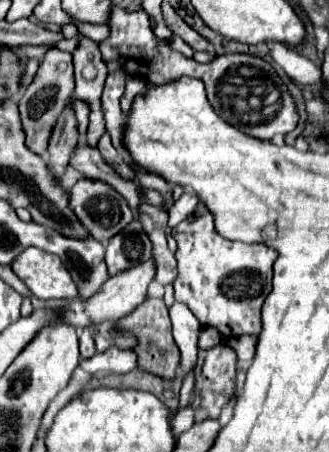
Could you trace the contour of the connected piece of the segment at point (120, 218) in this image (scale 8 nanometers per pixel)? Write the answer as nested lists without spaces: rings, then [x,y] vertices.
[[[88,178],[78,180],[68,190],[68,200],[70,200],[70,208],[74,210],[78,220],[84,224],[84,228],[88,228],[90,238],[94,238],[102,244],[106,244],[112,236],[122,232],[134,220],[134,212],[126,204],[126,200],[112,186],[108,186],[100,180],[88,180]]]

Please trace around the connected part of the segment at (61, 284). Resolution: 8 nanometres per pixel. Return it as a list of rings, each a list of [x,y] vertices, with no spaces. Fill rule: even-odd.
[[[26,248],[12,262],[12,270],[40,300],[78,298],[76,284],[72,284],[72,276],[68,276],[68,270],[58,256],[38,248]]]

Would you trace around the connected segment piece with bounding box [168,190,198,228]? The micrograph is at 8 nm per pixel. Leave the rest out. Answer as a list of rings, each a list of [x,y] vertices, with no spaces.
[[[186,190],[184,194],[173,203],[172,208],[170,208],[170,212],[168,212],[168,214],[170,214],[168,226],[174,228],[180,220],[188,218],[188,216],[194,212],[196,204],[198,204],[198,196],[196,196],[194,192]]]

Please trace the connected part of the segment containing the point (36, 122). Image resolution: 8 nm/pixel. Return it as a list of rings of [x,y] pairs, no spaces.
[[[48,50],[48,54],[44,56],[44,60],[36,72],[36,80],[32,80],[32,84],[26,88],[22,100],[18,102],[22,126],[26,132],[26,146],[32,152],[36,152],[40,156],[46,152],[52,130],[56,126],[56,120],[58,120],[60,112],[64,108],[68,108],[68,100],[72,100],[72,96],[74,96],[72,56],[68,56],[60,50]]]

